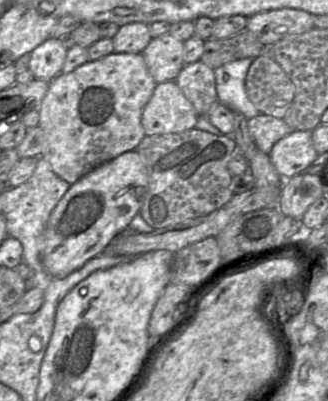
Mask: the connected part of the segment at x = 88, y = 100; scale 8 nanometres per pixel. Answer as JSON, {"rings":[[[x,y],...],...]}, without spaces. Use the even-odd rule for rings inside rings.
{"rings":[[[111,53],[87,61],[72,72],[60,72],[49,82],[48,91],[38,108],[38,126],[44,133],[44,151],[40,157],[50,163],[58,177],[72,185],[103,163],[135,150],[145,137],[141,125],[142,111],[156,84],[142,53]]]}

